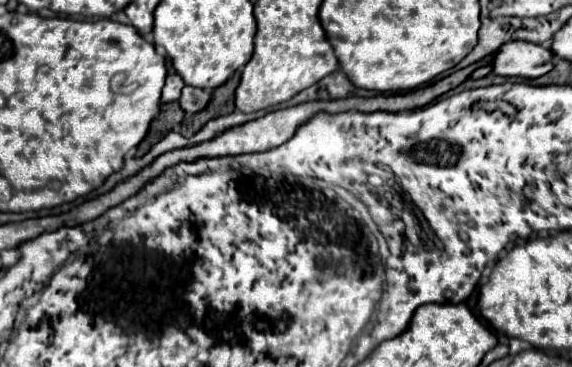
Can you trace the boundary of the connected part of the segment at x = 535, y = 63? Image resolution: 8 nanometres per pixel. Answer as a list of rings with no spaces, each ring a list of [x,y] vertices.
[[[527,41],[503,43],[495,53],[493,73],[503,77],[525,77],[535,79],[551,71],[553,53],[541,45]]]

